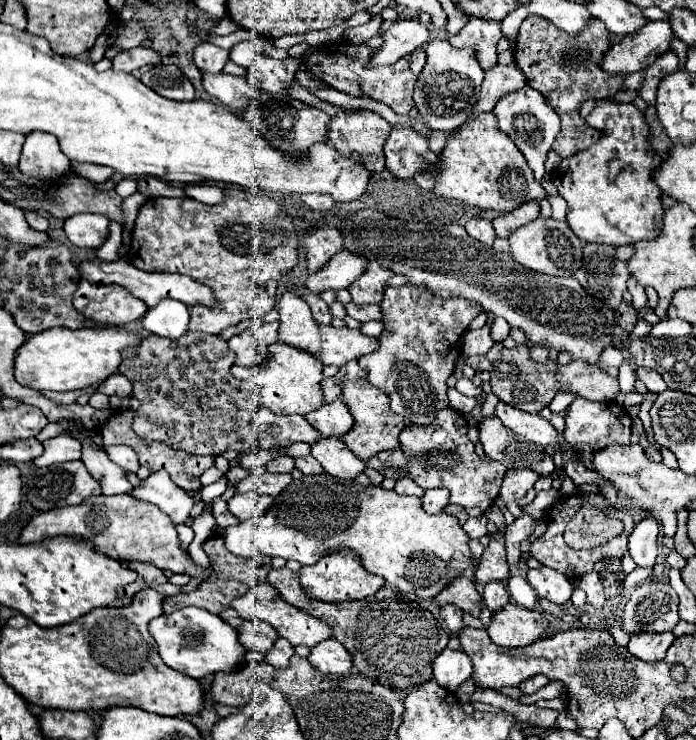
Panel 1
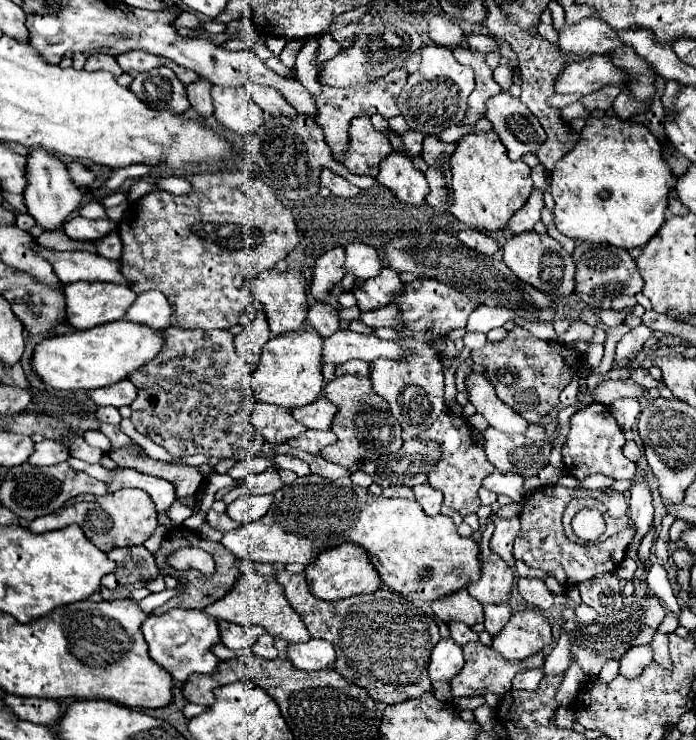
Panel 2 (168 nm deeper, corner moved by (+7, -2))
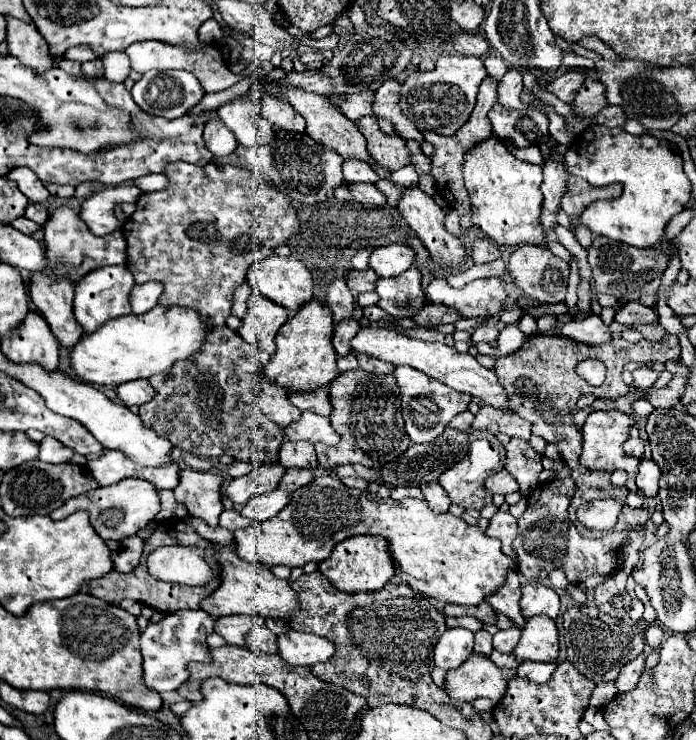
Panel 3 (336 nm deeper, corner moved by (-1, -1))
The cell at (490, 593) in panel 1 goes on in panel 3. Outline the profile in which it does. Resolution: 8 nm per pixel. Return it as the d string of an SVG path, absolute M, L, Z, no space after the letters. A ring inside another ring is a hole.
M513 626L507 628L507 630L499 630L493 636L493 648L499 650L499 652L505 652L505 654L513 654L519 638L521 638L521 630L517 630Z

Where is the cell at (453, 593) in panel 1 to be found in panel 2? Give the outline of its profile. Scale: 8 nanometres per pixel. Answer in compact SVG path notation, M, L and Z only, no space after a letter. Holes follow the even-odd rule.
M459 589L455 593L445 595L443 599L433 601L431 609L445 623L463 621L469 627L475 625L475 623L483 623L483 607L479 605L477 599L473 599L467 593L467 589Z

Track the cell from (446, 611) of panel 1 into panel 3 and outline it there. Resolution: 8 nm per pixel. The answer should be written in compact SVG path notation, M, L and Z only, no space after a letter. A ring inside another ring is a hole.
M479 630L479 632L475 632L475 652L477 654L481 654L481 656L491 656L491 652L493 652L493 644L491 644L491 634L489 632L485 632L485 630Z

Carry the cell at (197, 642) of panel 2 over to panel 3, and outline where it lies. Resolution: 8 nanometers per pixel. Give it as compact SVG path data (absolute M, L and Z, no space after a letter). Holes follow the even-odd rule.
M179 610L167 614L157 624L149 624L141 634L141 654L143 654L143 684L159 694L167 690L177 690L189 676L187 664L190 662L210 662L209 646L205 646L207 634L213 632L213 618L203 610Z

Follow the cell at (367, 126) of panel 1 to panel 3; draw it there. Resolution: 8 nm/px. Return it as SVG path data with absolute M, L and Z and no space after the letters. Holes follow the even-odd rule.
M363 116L357 120L357 128L367 138L369 154L381 168L395 172L411 162L411 154L405 146L405 140L399 138L397 134L381 132L377 118Z

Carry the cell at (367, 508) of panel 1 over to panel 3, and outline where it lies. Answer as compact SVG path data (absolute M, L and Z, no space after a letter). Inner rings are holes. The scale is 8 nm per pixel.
M321 474L317 476L309 486L299 488L293 494L291 504L277 514L275 518L269 518L265 522L257 522L249 528L235 530L235 544L237 544L237 556L249 564L261 564L261 566L305 566L307 562L321 562L329 558L331 544L335 544L335 536L347 534L347 538L355 534L381 534L391 540L391 554L395 564L395 574L409 584L415 592L431 596L439 602L449 604L461 604L461 606L477 606L485 600L485 596L493 594L501 584L505 584L509 572L517 572L515 560L505 556L501 552L501 542L485 536L477 526L465 524L461 518L455 518L453 514L435 514L425 500L405 498L405 500L391 500L391 498L377 498L375 494L367 490L353 490L341 484L339 476L335 474Z

